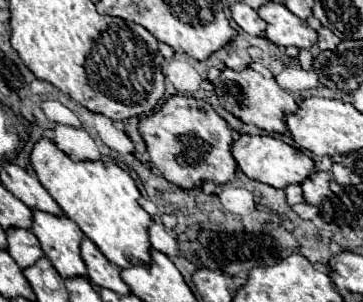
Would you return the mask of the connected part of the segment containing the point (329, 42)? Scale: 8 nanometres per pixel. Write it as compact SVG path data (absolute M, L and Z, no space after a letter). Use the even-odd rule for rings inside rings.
M325 27L319 29L317 33L319 33L319 43L317 43L317 47L319 47L321 51L325 51L325 49L331 49L331 51L333 51L333 49L341 43L341 39L335 37L335 35L333 35L329 29L325 29Z

